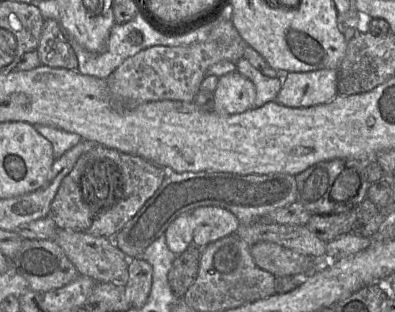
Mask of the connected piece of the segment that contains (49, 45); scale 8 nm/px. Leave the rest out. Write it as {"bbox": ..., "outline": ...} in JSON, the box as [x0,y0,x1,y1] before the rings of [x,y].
{"bbox":[37,19,78,70],"outline":[[[43,19],[37,48],[41,64],[52,68],[77,70],[78,60],[59,22]]]}

